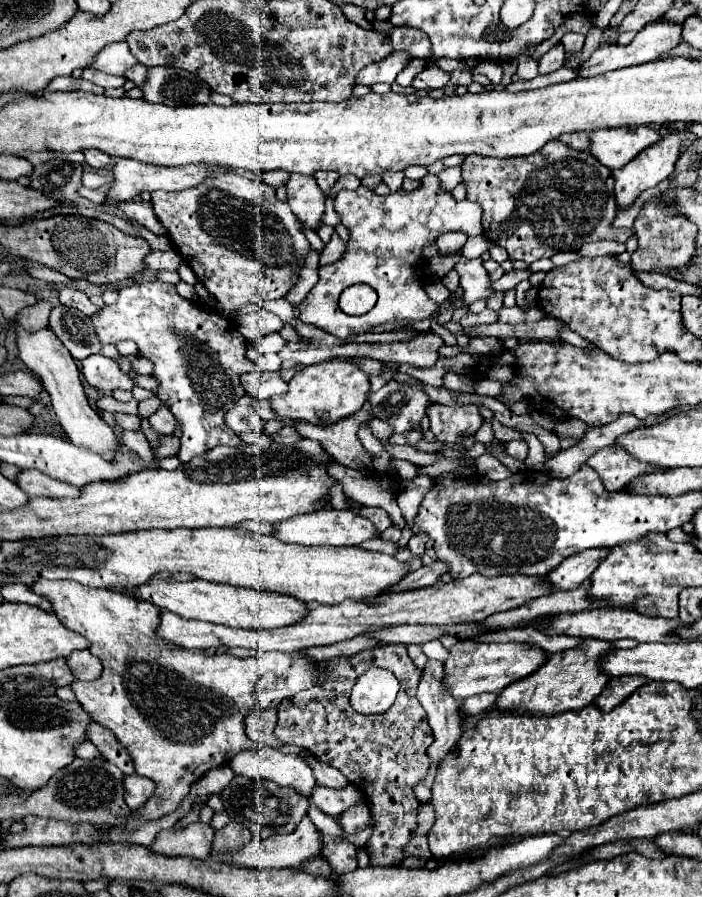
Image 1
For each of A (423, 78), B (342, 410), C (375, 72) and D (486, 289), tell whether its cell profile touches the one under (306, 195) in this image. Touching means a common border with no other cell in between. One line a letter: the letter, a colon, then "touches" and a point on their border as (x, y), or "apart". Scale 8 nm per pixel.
A: apart
B: apart
C: apart
D: apart

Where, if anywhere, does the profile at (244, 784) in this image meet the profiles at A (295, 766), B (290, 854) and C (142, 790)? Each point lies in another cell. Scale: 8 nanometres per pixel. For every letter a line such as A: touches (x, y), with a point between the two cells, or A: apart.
A: touches (273, 782)
B: touches (281, 833)
C: apart

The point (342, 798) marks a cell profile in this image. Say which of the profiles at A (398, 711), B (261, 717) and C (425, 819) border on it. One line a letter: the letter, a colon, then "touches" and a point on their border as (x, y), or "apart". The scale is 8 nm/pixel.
A: touches (360, 789)
B: apart
C: apart

